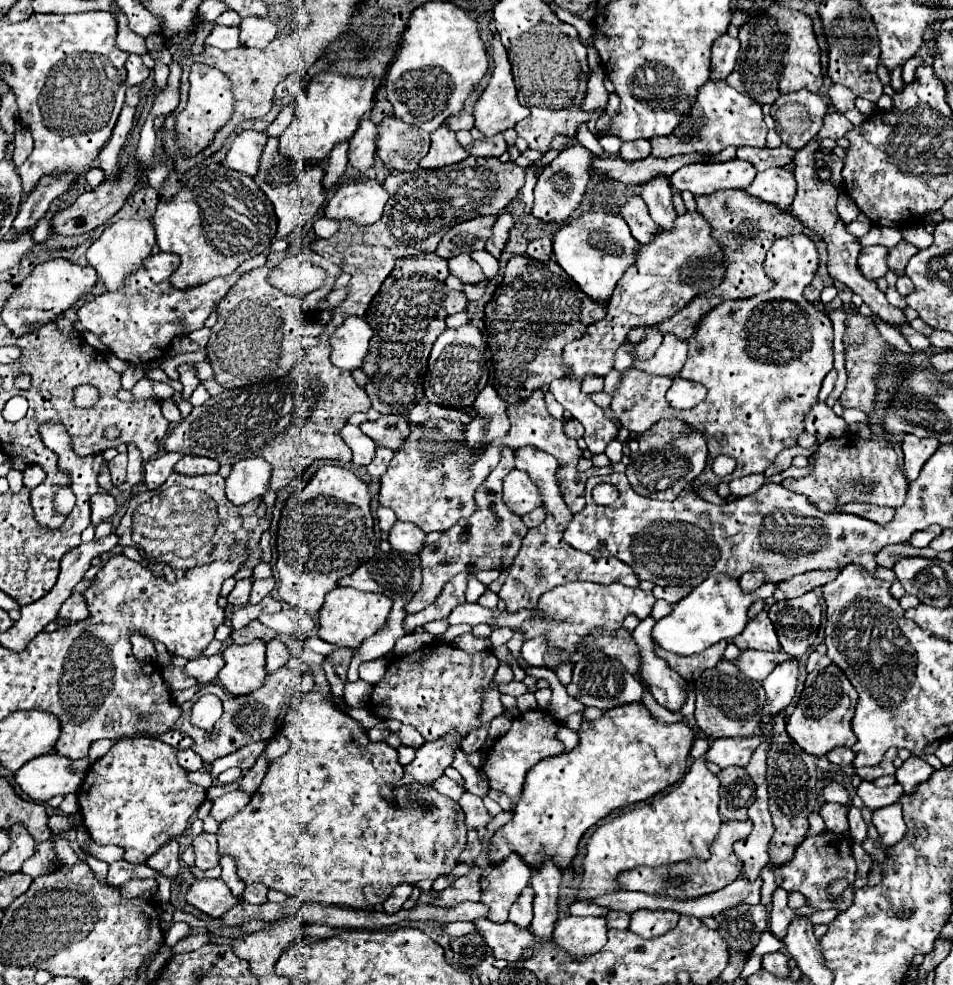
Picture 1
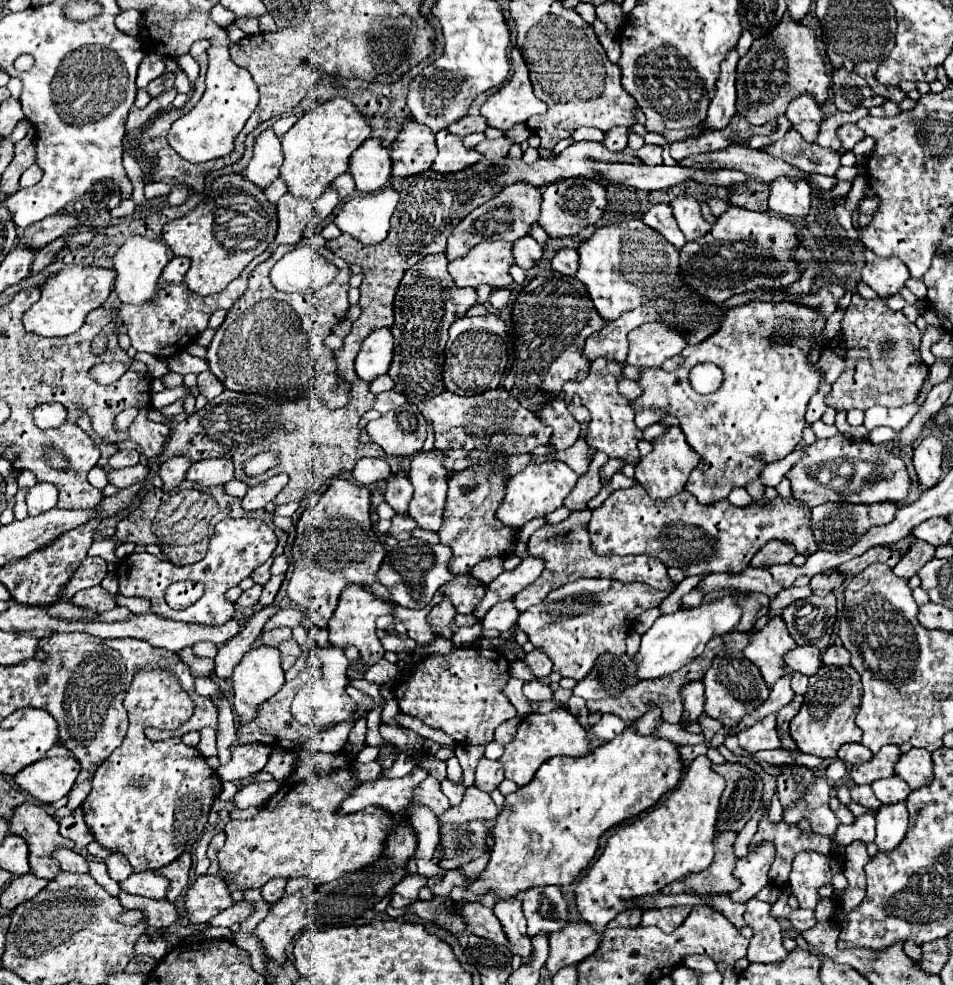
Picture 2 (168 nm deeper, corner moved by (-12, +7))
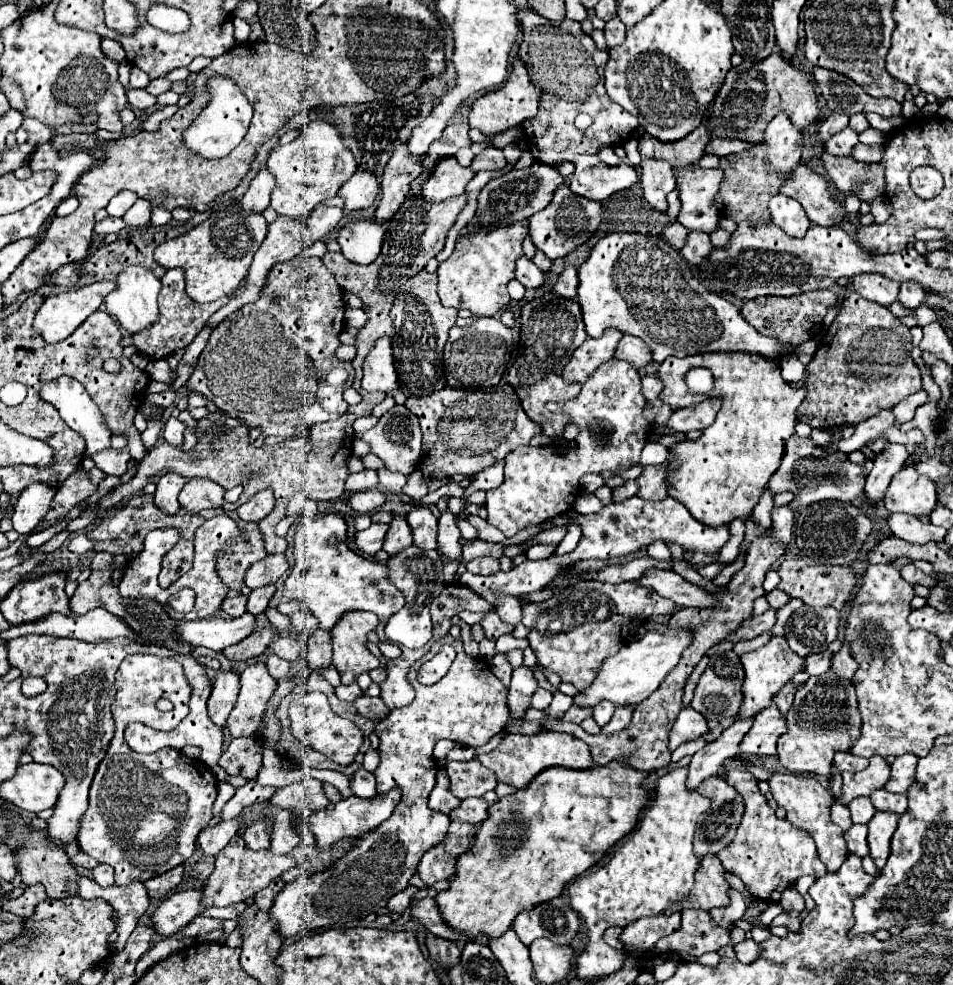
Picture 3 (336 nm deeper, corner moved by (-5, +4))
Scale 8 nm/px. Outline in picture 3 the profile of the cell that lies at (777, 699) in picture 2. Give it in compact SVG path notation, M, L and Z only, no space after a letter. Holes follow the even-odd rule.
M735 719L731 727L727 727L719 739L707 743L701 751L691 757L687 767L687 789L697 789L701 781L717 775L721 763L729 757L739 755L739 743L753 725L753 719Z

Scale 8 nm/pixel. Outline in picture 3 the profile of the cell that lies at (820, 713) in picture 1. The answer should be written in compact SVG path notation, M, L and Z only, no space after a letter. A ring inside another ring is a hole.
M829 671L821 677L809 677L807 683L797 689L795 701L787 713L787 733L781 735L777 743L777 759L789 773L815 773L831 777L833 755L837 751L849 751L859 735L861 735L861 715L857 709L855 687L851 681L841 679L833 671Z

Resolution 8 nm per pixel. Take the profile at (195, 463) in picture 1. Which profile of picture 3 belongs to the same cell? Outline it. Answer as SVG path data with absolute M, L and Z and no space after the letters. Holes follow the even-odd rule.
M191 479L179 493L179 503L187 513L201 513L203 509L223 507L225 489L211 479Z

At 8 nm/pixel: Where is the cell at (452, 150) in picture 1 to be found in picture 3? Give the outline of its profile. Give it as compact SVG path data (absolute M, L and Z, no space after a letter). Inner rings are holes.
M455 157L441 159L431 177L423 183L423 199L427 203L441 203L449 197L459 197L473 177L475 173L469 167L461 167Z

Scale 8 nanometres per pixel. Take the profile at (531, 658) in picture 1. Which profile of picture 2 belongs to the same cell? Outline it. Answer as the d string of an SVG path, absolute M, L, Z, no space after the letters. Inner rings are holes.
M534 648L530 654L526 654L524 662L532 668L532 672L534 672L536 678L550 676L550 672L552 672L552 660L546 654L542 654L540 648Z

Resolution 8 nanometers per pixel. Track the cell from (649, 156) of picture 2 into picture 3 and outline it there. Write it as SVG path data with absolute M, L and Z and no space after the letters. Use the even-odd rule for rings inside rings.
M643 161L641 163L641 189L651 207L667 213L667 193L675 189L675 175L667 161Z

